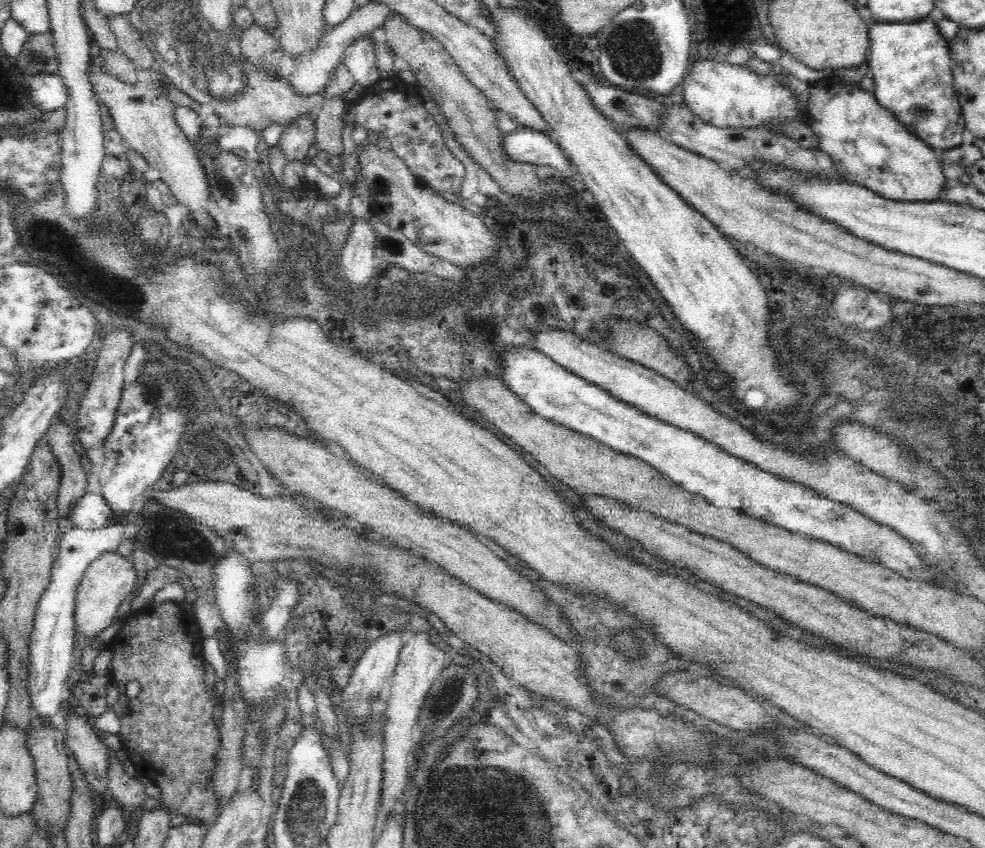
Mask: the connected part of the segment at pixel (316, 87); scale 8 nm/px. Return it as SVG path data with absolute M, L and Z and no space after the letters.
M369 2L360 7L355 6L358 5L354 5L346 21L343 21L336 27L330 28L331 30L326 33L326 36L321 38L319 47L315 51L293 58L295 66L294 72L292 76L285 80L292 85L290 89L292 89L294 93L299 93L301 96L308 97L309 95L317 94L325 89L325 86L330 81L328 73L337 68L337 64L340 62L344 50L357 38L366 34L371 35L376 29L381 28L382 24L384 24L390 16L396 14L396 11L392 11L390 6L383 2Z

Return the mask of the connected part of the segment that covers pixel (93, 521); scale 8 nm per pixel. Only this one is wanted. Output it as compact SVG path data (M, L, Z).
M86 492L72 504L67 522L76 528L96 530L108 526L110 520L112 520L111 509L106 505L102 494Z

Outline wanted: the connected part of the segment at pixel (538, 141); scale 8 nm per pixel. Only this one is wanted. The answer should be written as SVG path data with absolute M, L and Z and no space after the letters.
M519 126L504 134L503 149L514 162L550 166L559 171L570 172L574 178L578 177L576 169L559 144L541 130Z

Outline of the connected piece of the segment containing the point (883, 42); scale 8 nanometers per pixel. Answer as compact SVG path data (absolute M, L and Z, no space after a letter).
M928 16L912 23L877 23L869 28L869 60L874 74L874 97L880 106L893 114L907 129L931 148L948 150L962 144L965 120L953 81L949 43L936 22Z

